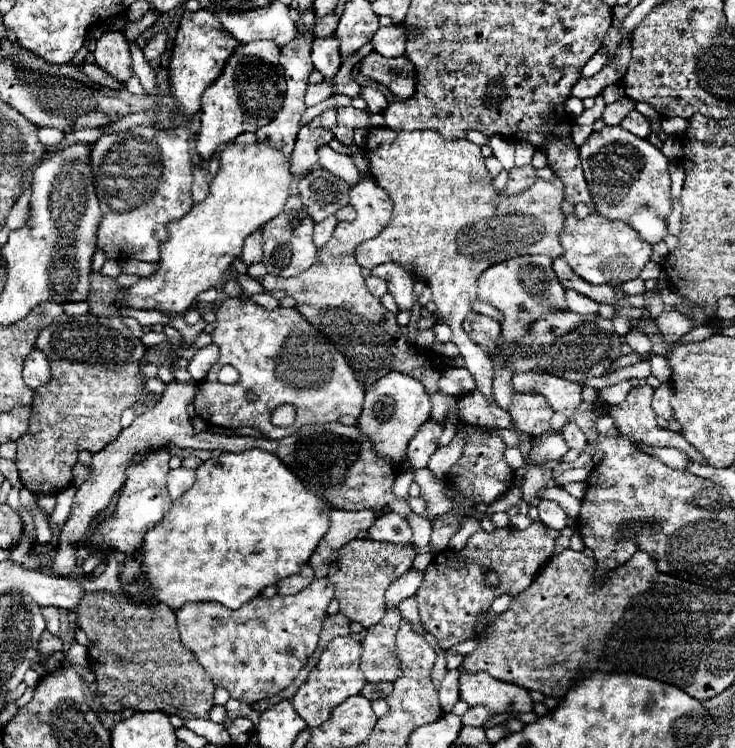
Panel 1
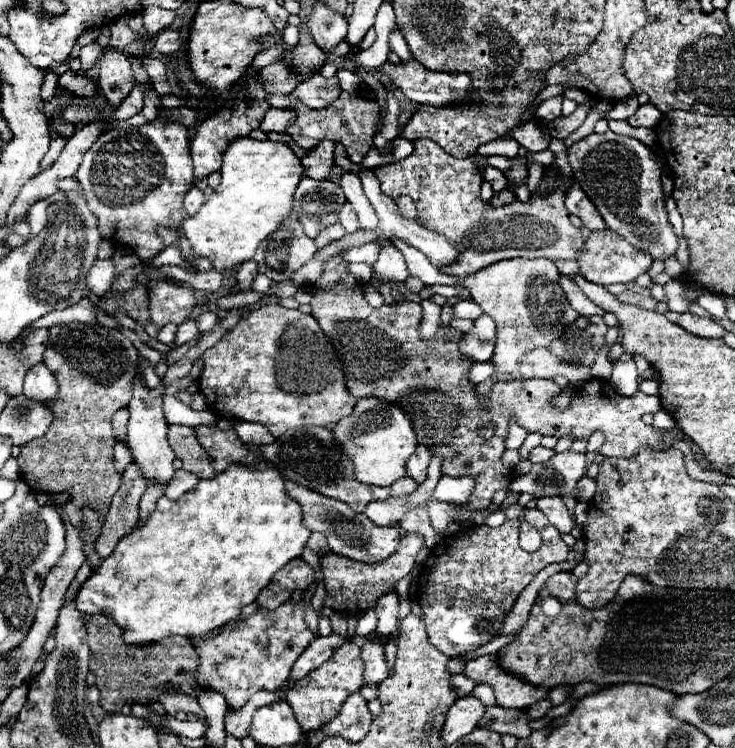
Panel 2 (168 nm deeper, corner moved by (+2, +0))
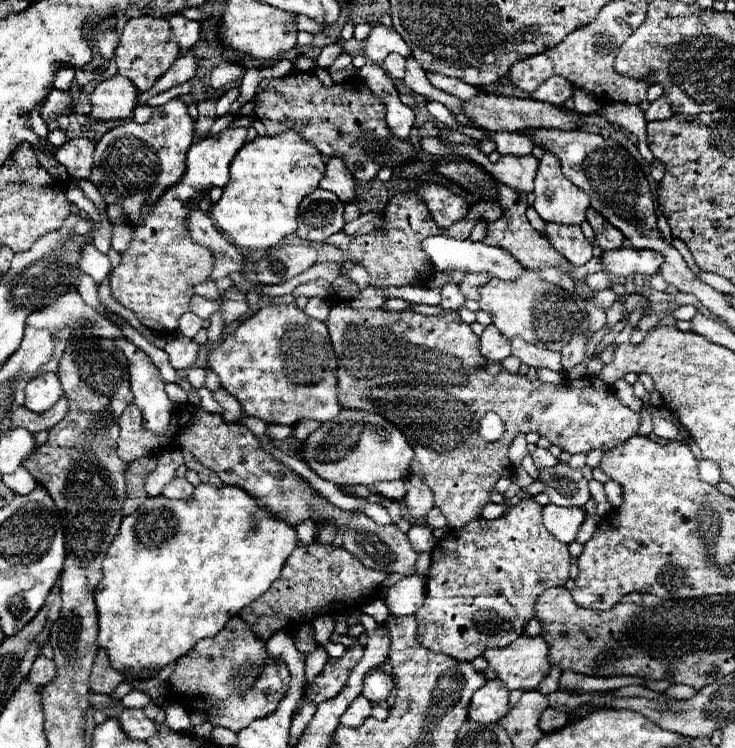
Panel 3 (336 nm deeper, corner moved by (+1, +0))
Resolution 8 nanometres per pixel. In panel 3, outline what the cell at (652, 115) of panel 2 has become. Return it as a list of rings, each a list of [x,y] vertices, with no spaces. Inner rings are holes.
[[[660,96],[656,102],[650,104],[650,108],[646,110],[646,120],[652,122],[652,120],[668,120],[672,116],[672,106],[670,106],[670,100],[668,96]]]

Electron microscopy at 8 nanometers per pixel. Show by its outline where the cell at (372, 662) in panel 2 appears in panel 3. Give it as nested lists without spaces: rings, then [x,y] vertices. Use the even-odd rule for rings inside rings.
[[[374,668],[364,678],[362,694],[372,702],[384,702],[384,700],[388,700],[392,688],[394,688],[392,676],[388,676],[382,668]]]

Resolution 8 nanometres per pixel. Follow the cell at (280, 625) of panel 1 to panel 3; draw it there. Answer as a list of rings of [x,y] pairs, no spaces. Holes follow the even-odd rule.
[[[234,616],[214,636],[200,640],[194,650],[184,654],[176,662],[176,670],[170,676],[170,690],[192,696],[194,700],[210,700],[216,708],[192,708],[202,712],[212,726],[222,726],[232,732],[240,732],[250,722],[270,716],[278,702],[286,696],[290,684],[290,672],[286,664],[274,660],[266,652],[266,644],[254,636],[250,626]]]

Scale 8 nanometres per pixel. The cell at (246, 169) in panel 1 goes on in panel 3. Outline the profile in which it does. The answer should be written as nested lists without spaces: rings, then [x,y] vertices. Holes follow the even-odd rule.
[[[296,130],[276,136],[256,136],[244,144],[230,164],[230,182],[218,204],[212,206],[216,228],[230,234],[238,248],[270,248],[298,228],[300,202],[318,188],[326,166],[316,146],[304,140]]]

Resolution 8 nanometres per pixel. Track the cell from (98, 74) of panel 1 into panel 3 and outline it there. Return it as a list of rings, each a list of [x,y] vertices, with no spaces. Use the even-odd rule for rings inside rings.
[[[58,90],[50,92],[48,100],[46,100],[44,106],[40,108],[42,120],[46,120],[46,122],[50,124],[50,122],[56,120],[62,112],[66,112],[68,104],[70,104],[70,92],[58,92]]]

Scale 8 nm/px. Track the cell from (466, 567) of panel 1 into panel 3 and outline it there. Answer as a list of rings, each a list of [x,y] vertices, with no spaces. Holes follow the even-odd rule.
[[[522,498],[520,504],[496,520],[478,518],[464,528],[450,530],[432,550],[432,566],[426,578],[426,604],[416,614],[416,640],[428,650],[444,652],[456,660],[474,660],[482,656],[486,648],[504,648],[514,642],[534,618],[538,596],[548,588],[568,582],[570,564],[572,556],[568,546],[550,536],[542,524],[542,506],[532,498]]]

